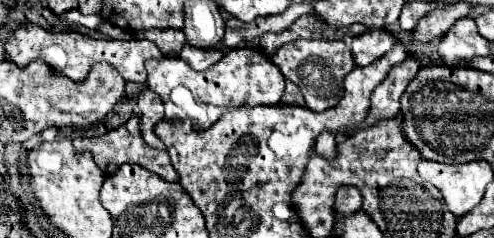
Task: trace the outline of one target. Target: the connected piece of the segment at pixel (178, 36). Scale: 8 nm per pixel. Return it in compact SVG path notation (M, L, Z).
M165 29L165 31L137 31L135 33L137 39L149 39L153 41L161 51L163 55L167 57L177 57L181 47L185 45L185 35L183 31L175 31L175 29Z

